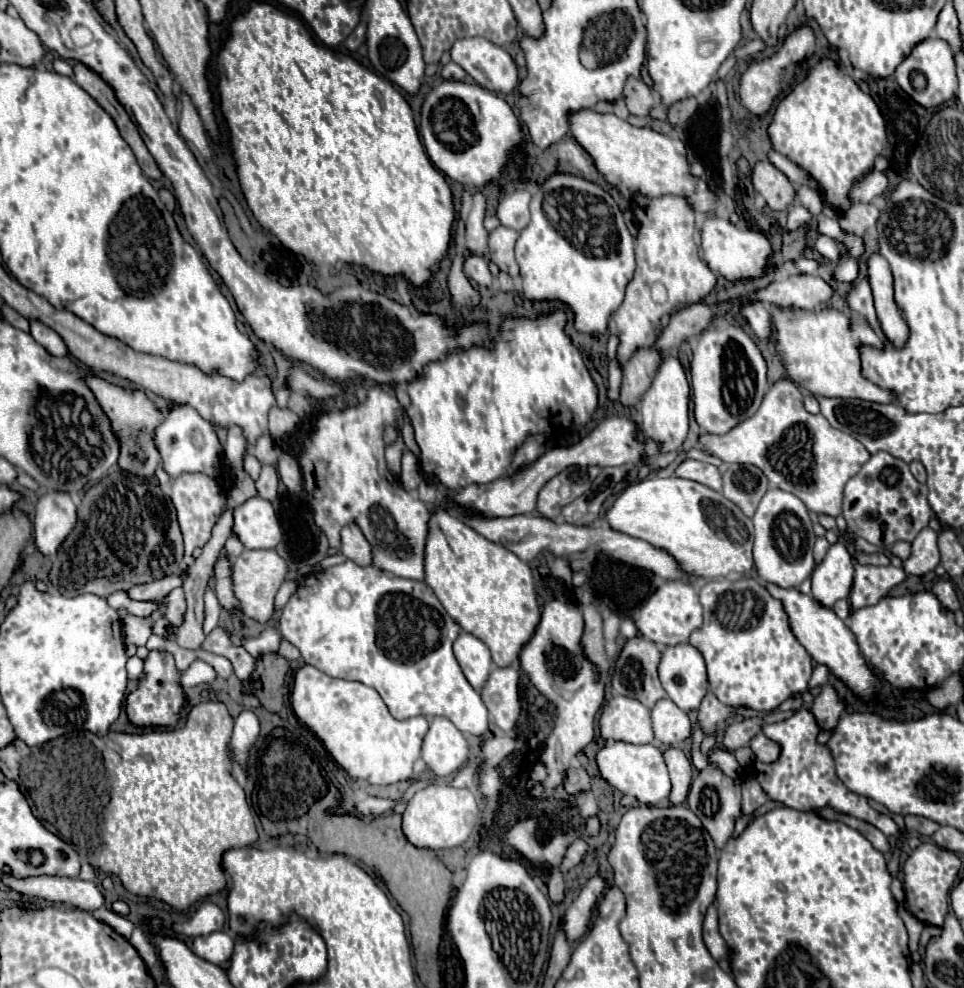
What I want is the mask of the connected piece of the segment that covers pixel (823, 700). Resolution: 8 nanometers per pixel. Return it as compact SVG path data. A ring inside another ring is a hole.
M825 684L821 694L815 698L815 702L811 706L811 714L815 714L819 728L833 730L841 712L843 712L843 704L839 702L837 692L829 684Z

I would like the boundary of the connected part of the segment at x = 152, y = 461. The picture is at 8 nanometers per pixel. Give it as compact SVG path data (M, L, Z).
M87 372L85 378L87 386L95 394L97 402L103 406L103 412L107 414L111 422L111 430L115 430L115 436L119 438L119 466L139 478L151 480L155 478L155 470L159 466L159 450L155 446L155 426L163 422L163 412L159 406L147 398L143 388L125 388L119 384L111 384L105 378L99 378L95 372Z

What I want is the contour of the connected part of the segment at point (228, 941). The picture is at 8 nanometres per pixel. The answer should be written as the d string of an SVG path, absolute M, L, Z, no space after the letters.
M213 932L213 934L207 934L207 936L197 936L191 950L199 958L227 970L227 958L231 958L233 946L235 946L235 942L229 934Z

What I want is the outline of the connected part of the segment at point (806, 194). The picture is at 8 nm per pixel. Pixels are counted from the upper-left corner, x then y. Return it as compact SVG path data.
M797 190L799 198L803 198L803 204L811 204L811 214L817 216L821 212L823 206L823 198L821 198L821 190Z

